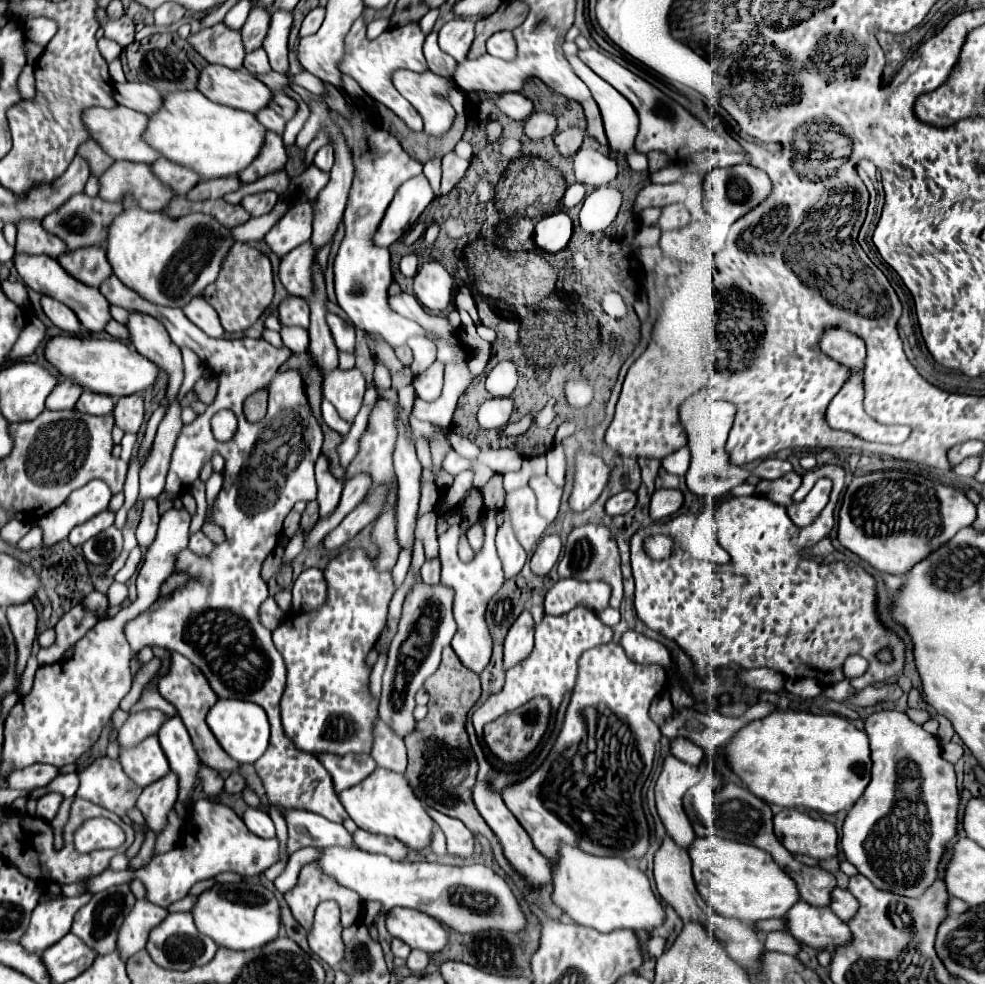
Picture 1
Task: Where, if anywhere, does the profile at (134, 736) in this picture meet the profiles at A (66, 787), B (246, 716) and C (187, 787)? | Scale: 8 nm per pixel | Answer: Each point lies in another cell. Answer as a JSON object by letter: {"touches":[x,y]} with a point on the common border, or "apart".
{"A":"apart","B":"apart","C":{"touches":[162,725]}}

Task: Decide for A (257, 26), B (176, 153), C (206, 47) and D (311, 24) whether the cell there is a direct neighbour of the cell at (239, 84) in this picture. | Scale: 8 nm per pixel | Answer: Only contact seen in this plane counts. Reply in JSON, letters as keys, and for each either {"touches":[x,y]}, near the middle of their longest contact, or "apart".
{"A":"apart","B":{"touches":[222,103]},"C":{"touches":[226,66]},"D":"apart"}

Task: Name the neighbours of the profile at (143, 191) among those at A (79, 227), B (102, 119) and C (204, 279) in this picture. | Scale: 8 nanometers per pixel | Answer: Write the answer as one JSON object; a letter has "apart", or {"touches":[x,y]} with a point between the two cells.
{"A":{"touches":[108,200]},"B":{"touches":[133,162]},"C":{"touches":[138,202]}}

